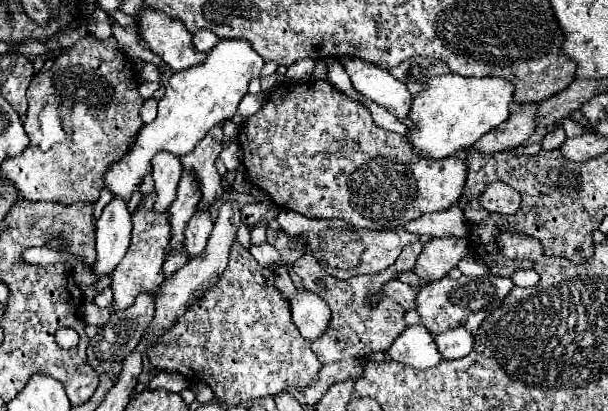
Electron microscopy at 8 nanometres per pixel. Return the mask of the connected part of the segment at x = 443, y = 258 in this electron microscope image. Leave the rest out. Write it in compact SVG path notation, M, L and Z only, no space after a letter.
M443 237L431 239L423 245L423 251L415 263L415 275L423 281L437 281L447 275L449 269L457 267L457 263L469 255L467 239Z

